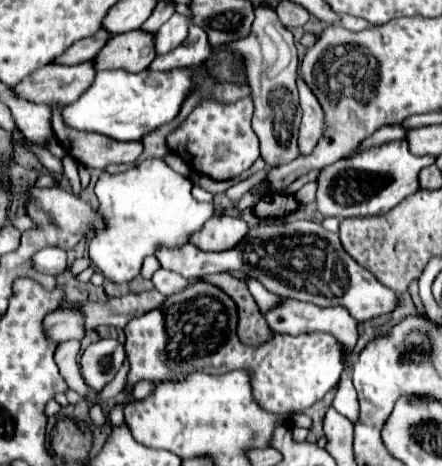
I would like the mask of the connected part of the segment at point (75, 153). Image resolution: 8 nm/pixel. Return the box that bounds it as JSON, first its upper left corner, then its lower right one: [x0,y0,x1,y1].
[53,106,143,170]

